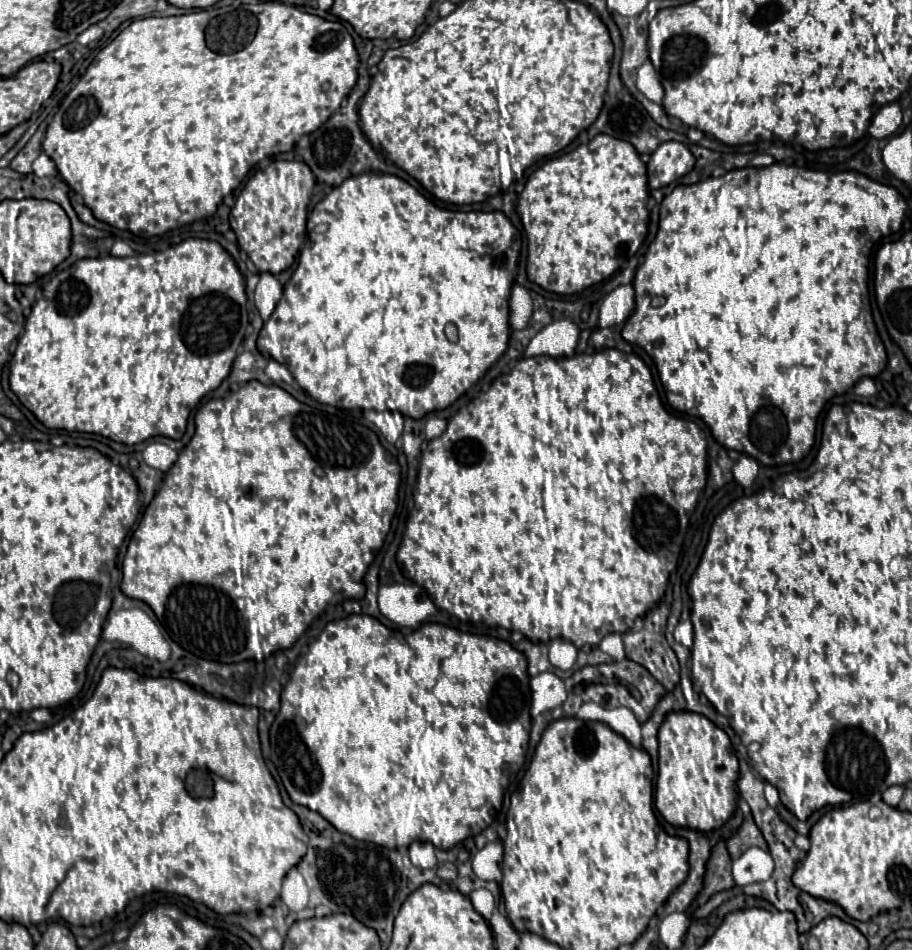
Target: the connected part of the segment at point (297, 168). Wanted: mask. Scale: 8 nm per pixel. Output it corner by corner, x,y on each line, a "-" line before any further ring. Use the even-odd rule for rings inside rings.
273,160
267,168
257,170
241,190
237,204
231,209
229,223
241,250
247,252
259,272
279,274
295,262
307,240
305,220
313,186
315,176
305,162

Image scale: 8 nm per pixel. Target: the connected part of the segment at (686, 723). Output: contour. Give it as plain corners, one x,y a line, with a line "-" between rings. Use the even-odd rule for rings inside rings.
673,712
659,728
659,776
655,806
675,828
717,830
737,810
739,762
729,736
711,720
693,712

